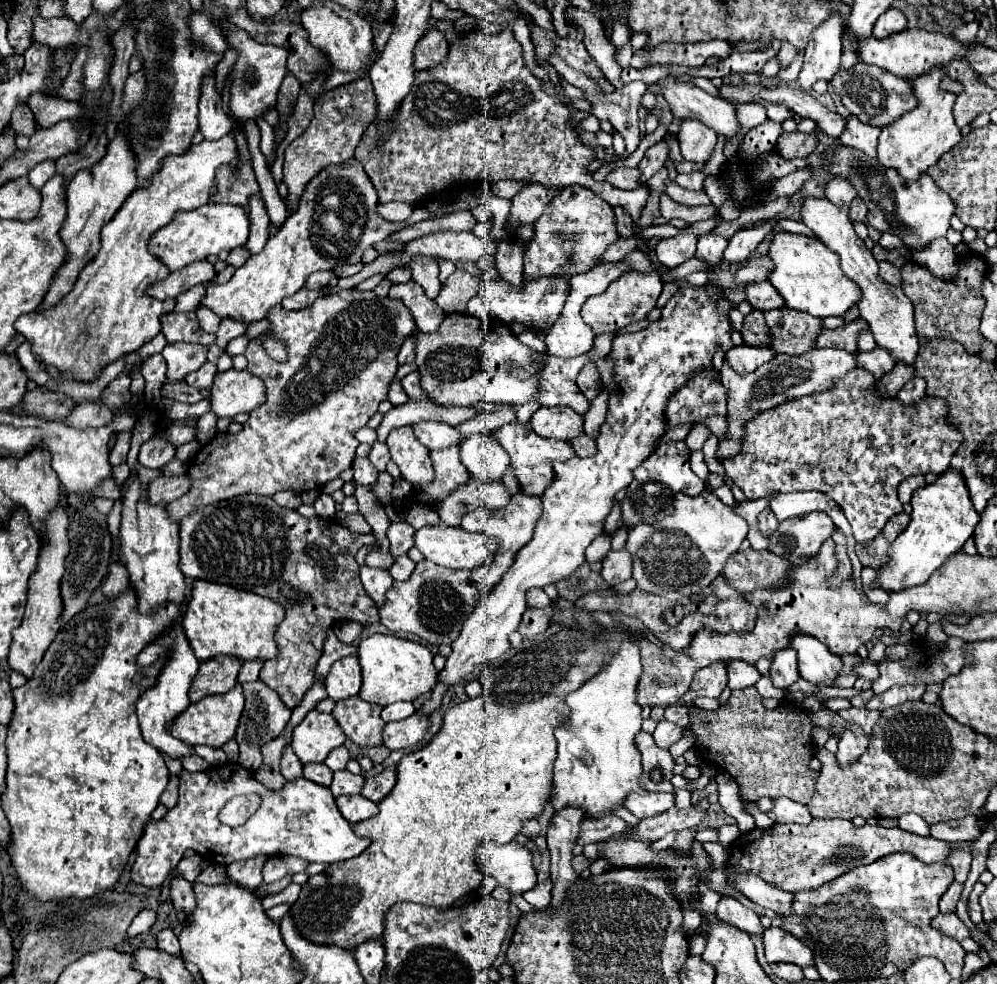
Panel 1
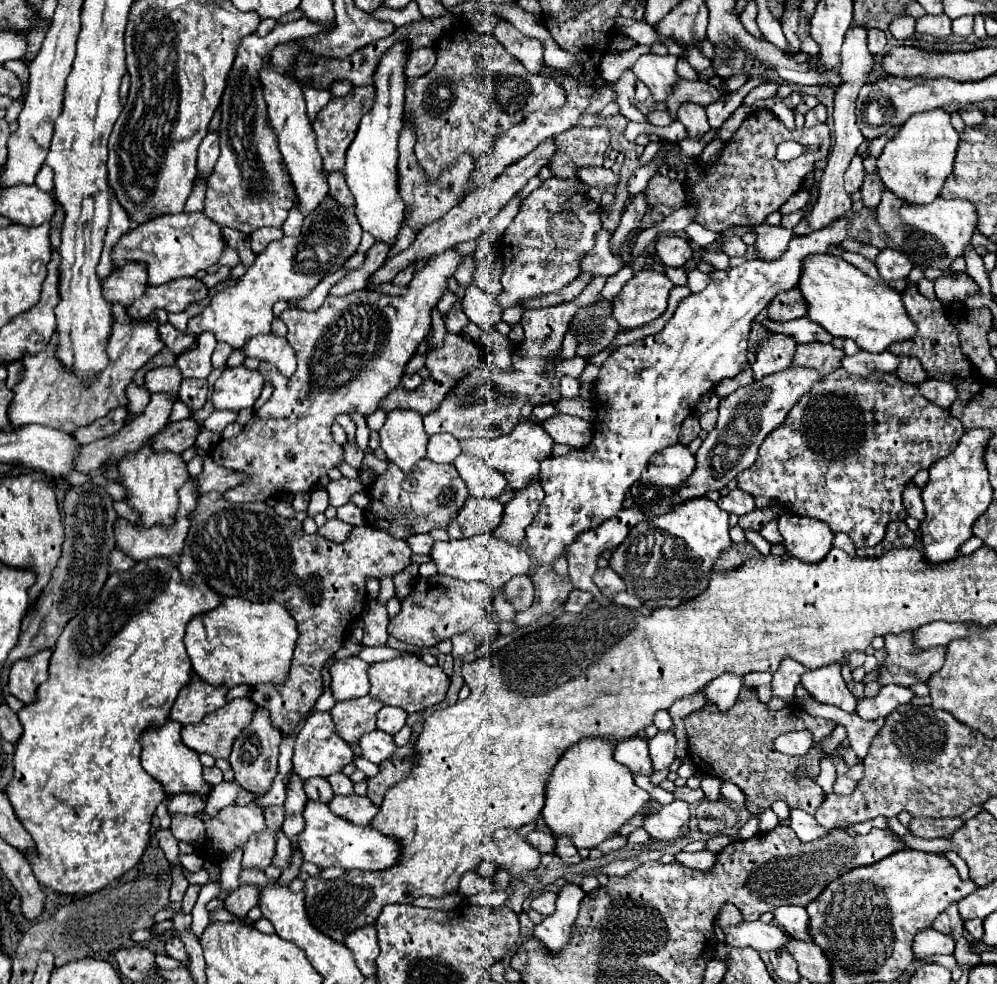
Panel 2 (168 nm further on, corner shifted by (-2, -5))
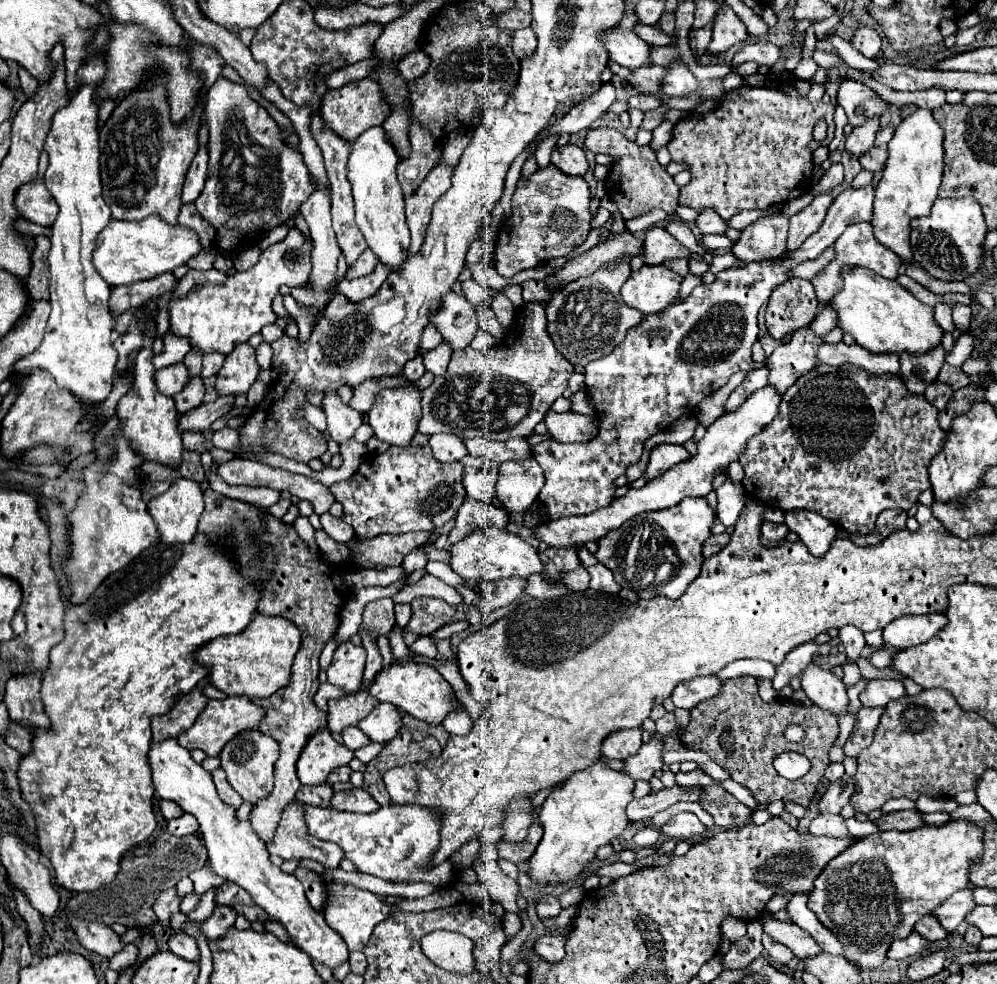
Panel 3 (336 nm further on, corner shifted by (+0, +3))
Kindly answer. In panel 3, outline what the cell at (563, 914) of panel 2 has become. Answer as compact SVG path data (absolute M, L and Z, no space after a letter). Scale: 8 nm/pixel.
M552 932L548 936L540 936L534 944L534 952L536 956L544 958L546 962L550 964L556 964L562 960L564 956L564 944L566 944L566 938L562 936L554 936Z

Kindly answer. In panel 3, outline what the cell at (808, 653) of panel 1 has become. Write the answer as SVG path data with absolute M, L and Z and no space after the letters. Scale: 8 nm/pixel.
M810 664L810 668L800 674L800 680L802 690L818 708L834 716L840 716L848 710L850 700L846 694L846 686L830 670L822 670L816 664Z

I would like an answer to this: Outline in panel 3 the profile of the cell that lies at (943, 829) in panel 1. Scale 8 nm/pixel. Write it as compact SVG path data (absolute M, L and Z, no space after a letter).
M902 810L902 812L890 812L882 814L878 820L874 820L876 826L886 832L886 830L914 830L920 828L924 822L918 814L918 810Z

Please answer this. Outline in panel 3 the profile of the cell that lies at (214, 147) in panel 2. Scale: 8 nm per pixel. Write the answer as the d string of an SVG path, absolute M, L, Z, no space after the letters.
M200 148L186 174L186 182L182 190L182 204L190 204L200 196L204 188L204 180L206 180L206 166L208 166L208 150Z

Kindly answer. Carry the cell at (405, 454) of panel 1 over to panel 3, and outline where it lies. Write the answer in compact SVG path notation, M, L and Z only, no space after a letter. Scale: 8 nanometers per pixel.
M406 386L384 388L376 394L374 406L368 410L368 424L374 436L394 444L406 446L416 434L420 420L420 390Z

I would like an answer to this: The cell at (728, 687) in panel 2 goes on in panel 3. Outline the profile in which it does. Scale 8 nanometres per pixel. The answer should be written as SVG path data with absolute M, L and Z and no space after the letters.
M716 676L694 678L690 682L682 682L674 688L672 702L676 704L676 708L692 710L696 704L716 696L720 692L720 686L722 686L722 680L718 680Z

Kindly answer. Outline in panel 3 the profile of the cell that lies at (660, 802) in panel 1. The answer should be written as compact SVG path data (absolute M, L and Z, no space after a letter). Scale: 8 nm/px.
M678 812L662 826L662 834L666 834L668 838L674 838L674 840L700 838L704 832L706 832L706 826L698 820L698 816L694 816L690 812Z

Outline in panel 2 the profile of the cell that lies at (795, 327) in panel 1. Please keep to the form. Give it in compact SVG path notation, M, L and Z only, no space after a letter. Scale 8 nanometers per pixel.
M766 332L756 344L756 362L752 364L754 380L760 380L760 376L768 376L772 372L788 368L792 364L796 346L798 342L794 340L794 336Z

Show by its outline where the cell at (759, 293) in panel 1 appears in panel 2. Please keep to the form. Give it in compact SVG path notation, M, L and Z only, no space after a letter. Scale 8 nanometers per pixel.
M796 288L788 292L778 292L778 296L766 306L766 310L770 320L788 322L804 316L804 300L800 300L800 292L796 292Z

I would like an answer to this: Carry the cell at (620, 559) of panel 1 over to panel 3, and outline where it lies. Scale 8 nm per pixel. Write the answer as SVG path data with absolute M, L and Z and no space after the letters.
M596 564L596 566L590 566L588 572L590 572L590 578L592 578L590 588L600 590L600 592L608 592L608 594L618 594L620 592L620 586L616 584L612 572L606 566Z

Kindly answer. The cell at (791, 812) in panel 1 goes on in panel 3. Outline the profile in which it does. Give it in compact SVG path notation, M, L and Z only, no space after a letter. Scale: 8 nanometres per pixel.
M816 816L810 822L810 834L814 836L832 836L832 838L844 838L848 836L848 828L842 816Z

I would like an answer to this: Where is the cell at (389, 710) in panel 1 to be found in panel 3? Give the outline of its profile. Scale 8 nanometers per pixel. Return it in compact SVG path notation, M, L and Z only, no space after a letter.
M382 702L378 708L374 708L356 726L370 738L370 742L384 744L384 742L392 740L398 734L398 730L400 730L400 712L396 710L396 706Z

